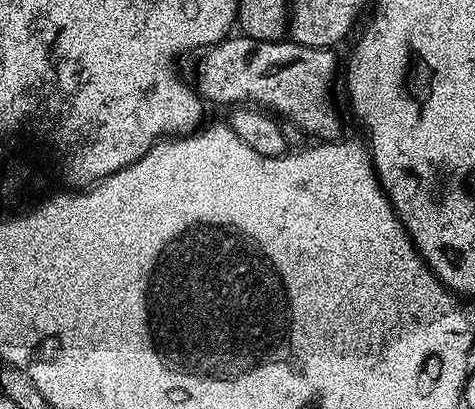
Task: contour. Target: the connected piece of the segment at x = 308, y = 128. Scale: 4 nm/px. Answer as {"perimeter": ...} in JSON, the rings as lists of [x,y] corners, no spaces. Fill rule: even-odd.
{"perimeter":[[[232,34],[220,41],[219,44],[213,44],[211,48],[199,53],[200,61],[196,64],[196,80],[194,79],[194,87],[201,97],[209,105],[212,104],[228,104],[227,106],[255,106],[263,108],[275,114],[281,121],[288,121],[298,126],[304,134],[315,138],[320,142],[336,142],[341,139],[340,136],[340,112],[336,109],[336,100],[332,97],[332,83],[337,83],[338,72],[336,76],[336,52],[331,48],[311,48],[310,46],[295,44],[287,39],[277,40],[276,42],[262,42],[255,40],[243,34]]]}

